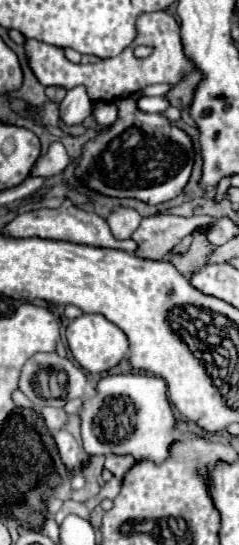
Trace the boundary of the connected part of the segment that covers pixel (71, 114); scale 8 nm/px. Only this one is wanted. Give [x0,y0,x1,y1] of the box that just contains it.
[61,86,91,124]

